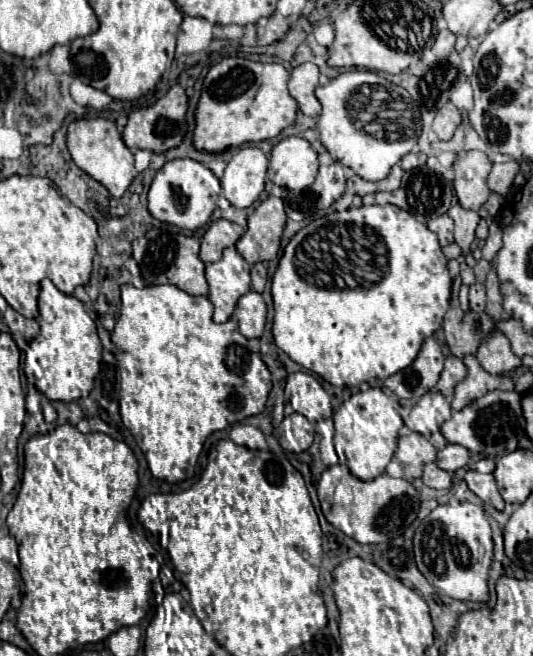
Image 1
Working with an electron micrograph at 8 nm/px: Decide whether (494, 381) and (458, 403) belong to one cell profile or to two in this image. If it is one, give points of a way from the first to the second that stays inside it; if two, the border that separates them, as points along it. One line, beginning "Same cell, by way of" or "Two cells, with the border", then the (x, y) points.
Same cell, by way of (487, 377)

